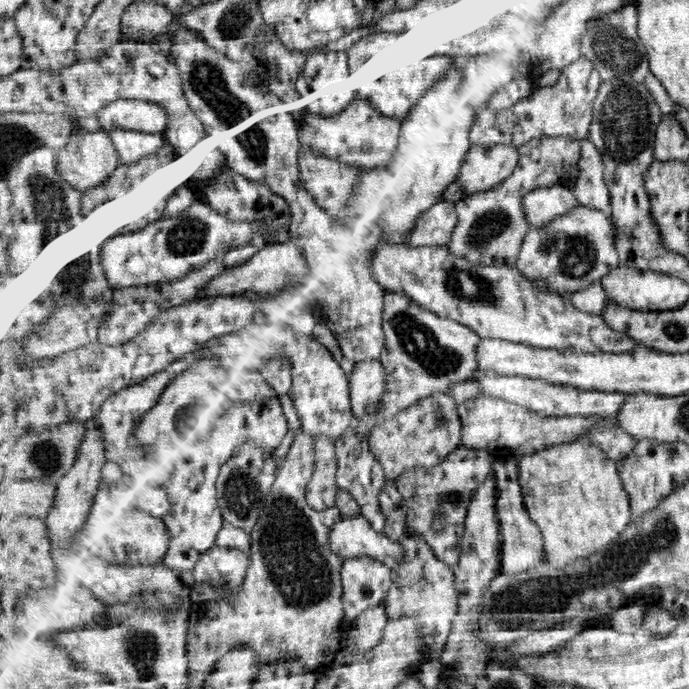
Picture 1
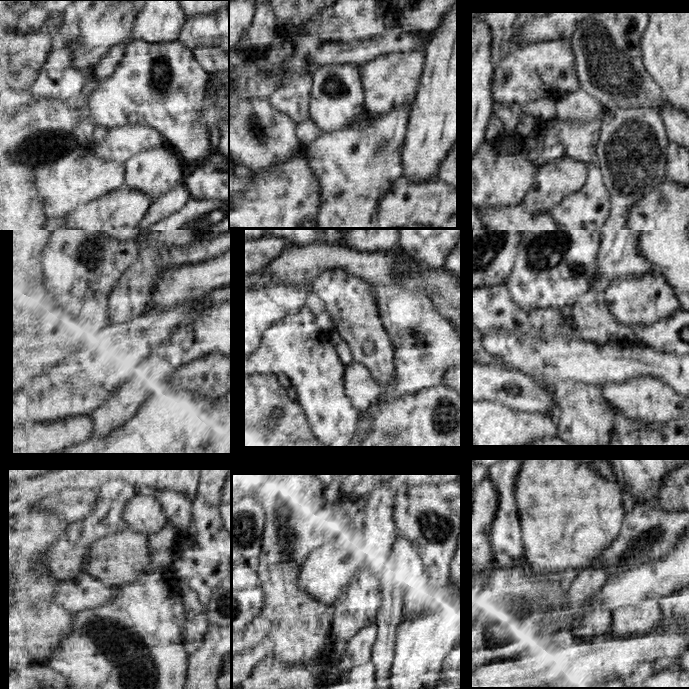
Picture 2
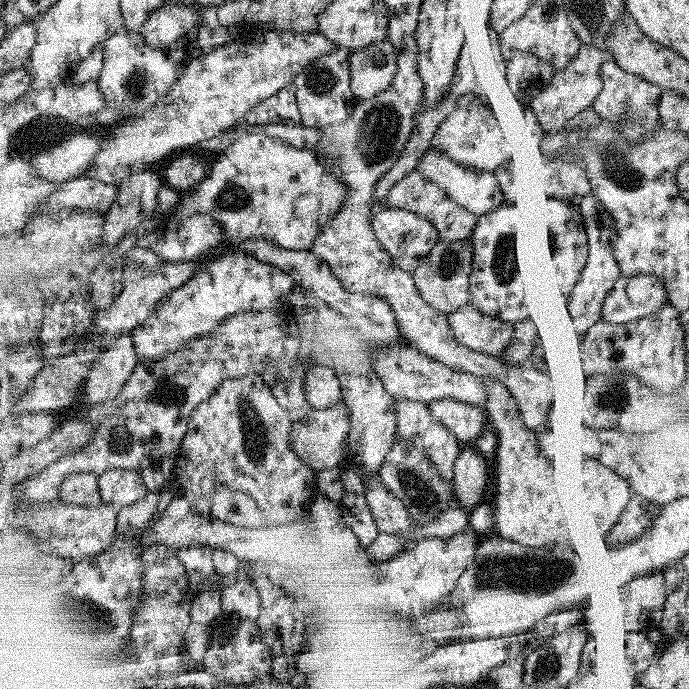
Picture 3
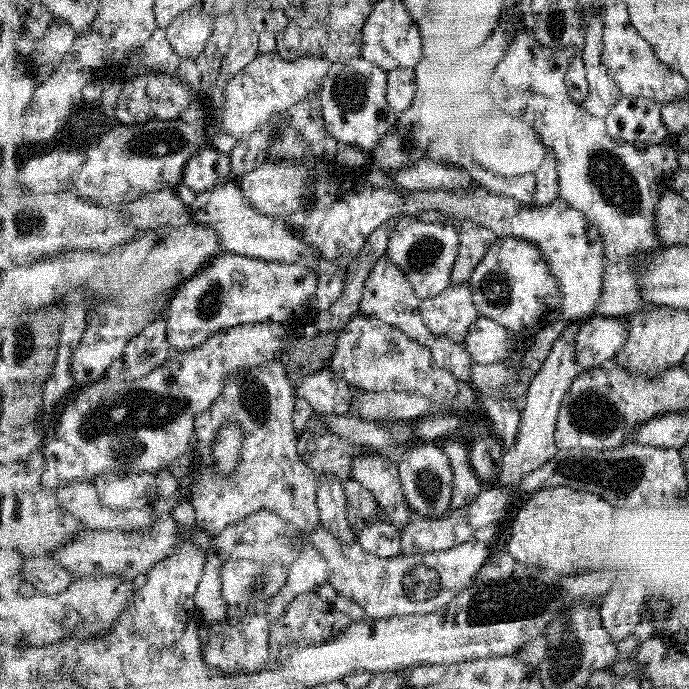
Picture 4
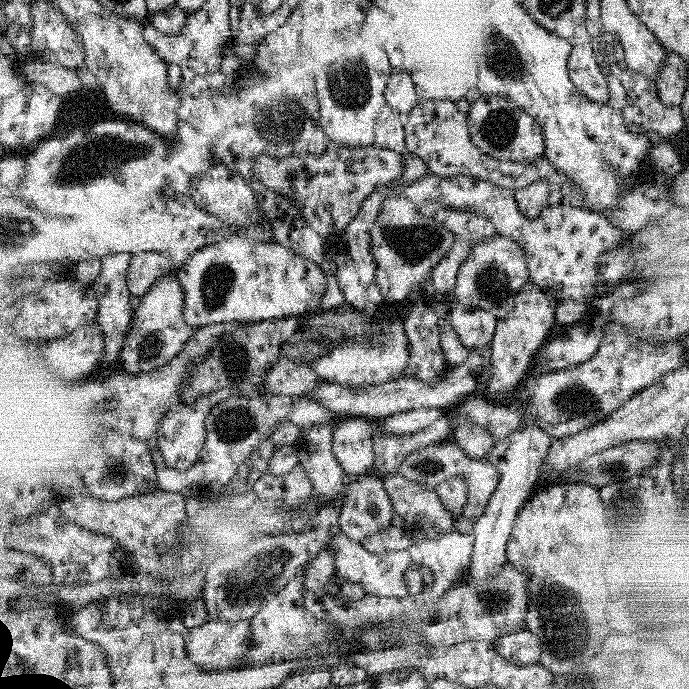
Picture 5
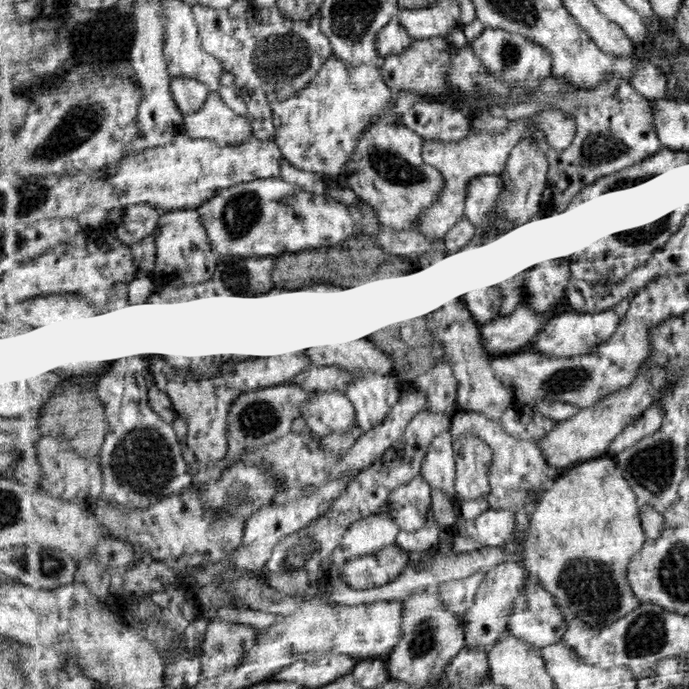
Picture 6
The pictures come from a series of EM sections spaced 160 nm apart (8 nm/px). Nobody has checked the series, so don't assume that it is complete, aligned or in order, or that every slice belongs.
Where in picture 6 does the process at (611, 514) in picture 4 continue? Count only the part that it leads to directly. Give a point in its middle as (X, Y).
(588, 528)

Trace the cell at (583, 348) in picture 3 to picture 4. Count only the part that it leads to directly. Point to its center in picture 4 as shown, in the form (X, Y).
(660, 338)

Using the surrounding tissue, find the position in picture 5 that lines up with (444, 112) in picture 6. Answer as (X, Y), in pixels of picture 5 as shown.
(441, 174)

